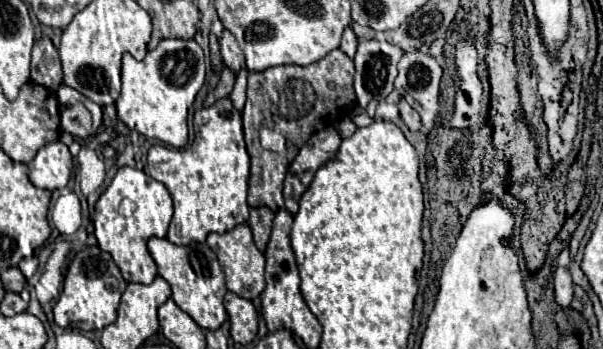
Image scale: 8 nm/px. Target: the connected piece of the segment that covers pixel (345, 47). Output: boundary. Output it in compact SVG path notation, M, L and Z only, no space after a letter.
M351 26L345 28L343 40L341 40L341 46L339 46L339 48L341 48L349 58L355 56L355 50L357 50L357 36L355 36L355 32L351 30Z

